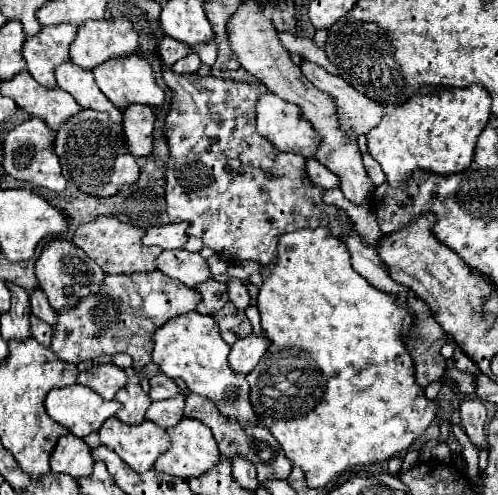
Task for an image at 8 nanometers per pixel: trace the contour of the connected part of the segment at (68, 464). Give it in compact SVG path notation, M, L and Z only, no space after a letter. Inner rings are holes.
M63 435L51 455L51 471L67 473L73 479L87 477L93 471L93 457L87 443L75 435Z

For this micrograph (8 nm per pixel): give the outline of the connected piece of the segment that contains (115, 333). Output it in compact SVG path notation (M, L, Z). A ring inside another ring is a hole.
M135 273L135 275L107 275L103 281L103 287L97 295L85 297L79 301L77 307L63 309L59 313L59 323L53 327L53 343L51 349L61 361L79 363L79 361L95 361L101 355L113 355L113 353L127 353L133 357L133 367L139 369L151 361L151 349L153 349L153 333L163 327L167 321L195 311L201 297L195 293L195 289L187 289L185 285L179 285L179 281L167 277L165 273Z

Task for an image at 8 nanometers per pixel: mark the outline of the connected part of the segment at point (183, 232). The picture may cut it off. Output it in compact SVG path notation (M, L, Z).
M185 223L151 227L143 237L143 245L157 245L161 249L179 249L185 243L187 243L187 225Z

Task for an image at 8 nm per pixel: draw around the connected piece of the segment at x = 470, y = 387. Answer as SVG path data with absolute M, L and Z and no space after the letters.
M451 367L451 369L445 371L445 375L447 375L449 379L455 379L455 381L457 381L457 391L459 391L461 395L467 395L467 397L473 397L473 395L475 395L475 381L471 381L469 373L463 373L463 371L459 371L457 367Z

